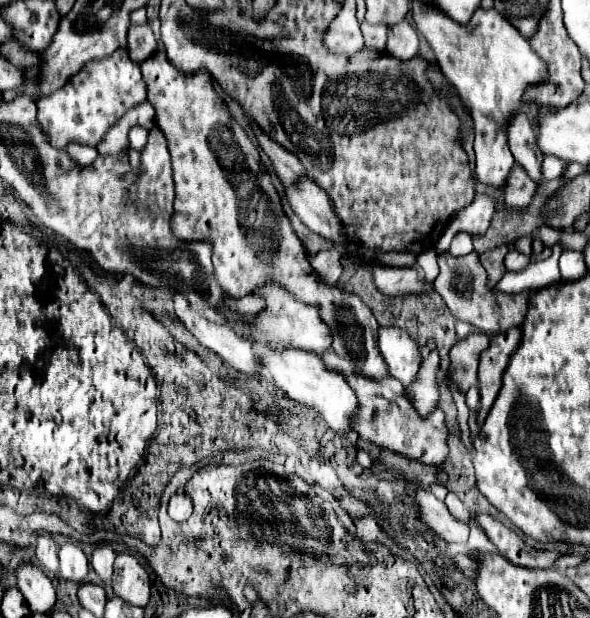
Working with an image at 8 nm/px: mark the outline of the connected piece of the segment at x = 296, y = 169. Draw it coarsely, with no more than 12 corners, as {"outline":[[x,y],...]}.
{"outline":[[252,125],[258,143],[272,159],[286,187],[306,175],[298,157],[282,151],[268,135]]}

